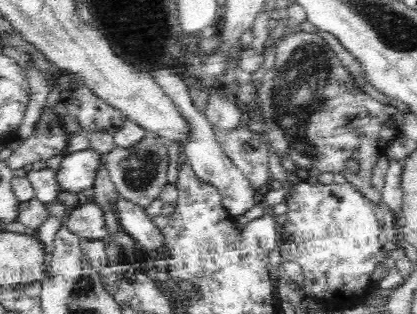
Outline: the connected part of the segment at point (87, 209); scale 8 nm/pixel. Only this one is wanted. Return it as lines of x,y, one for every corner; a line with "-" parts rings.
95,202
78,204
68,212
66,227
79,240
97,241
108,236
103,209

